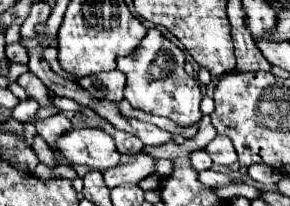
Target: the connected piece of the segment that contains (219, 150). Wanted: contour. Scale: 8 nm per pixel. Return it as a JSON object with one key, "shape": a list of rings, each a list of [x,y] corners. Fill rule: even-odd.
{"shape":[[[217,135],[207,147],[205,151],[211,155],[213,163],[219,165],[231,165],[237,161],[237,151],[233,151],[233,143],[229,143],[229,139]]]}

